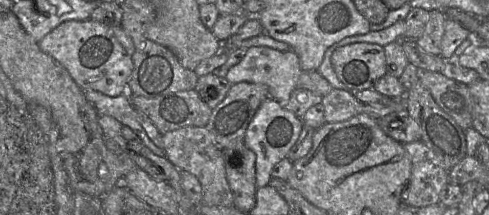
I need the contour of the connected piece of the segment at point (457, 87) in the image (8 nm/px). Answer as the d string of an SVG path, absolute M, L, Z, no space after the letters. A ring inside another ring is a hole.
M419 71L419 79L437 105L463 130L472 128L472 98L469 85L450 79L441 72Z

